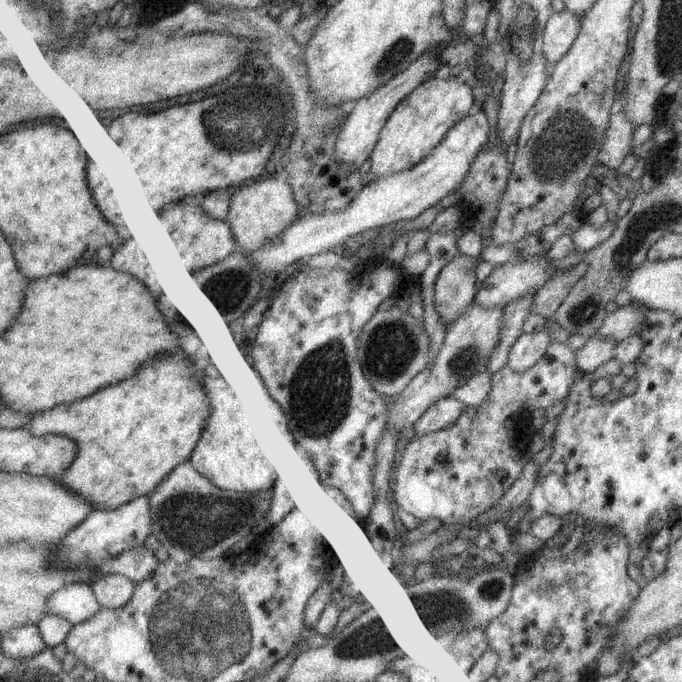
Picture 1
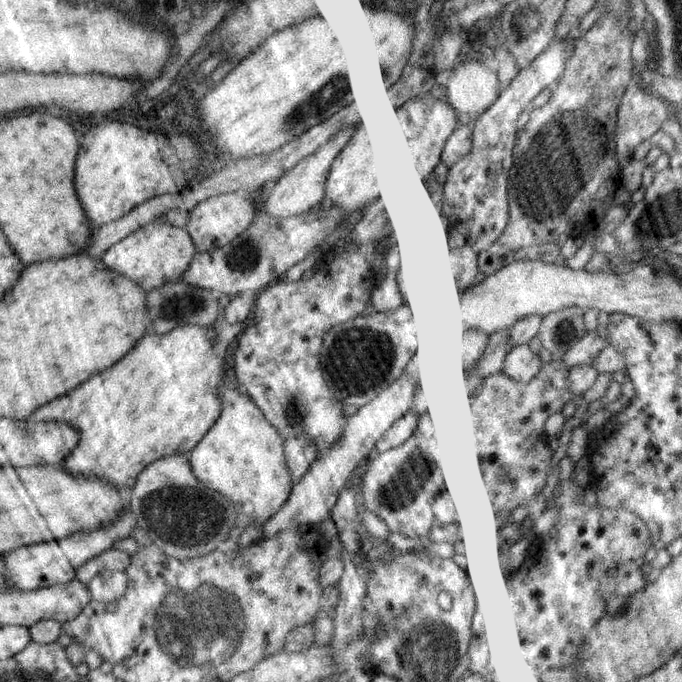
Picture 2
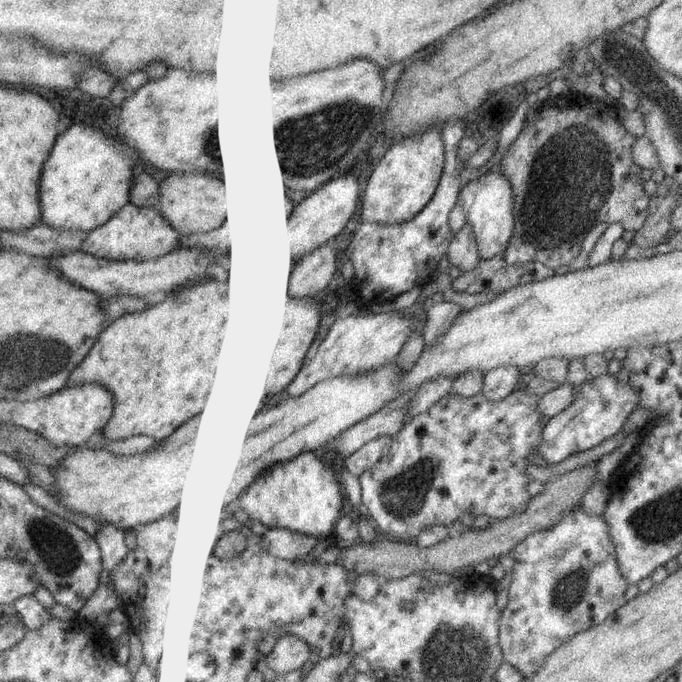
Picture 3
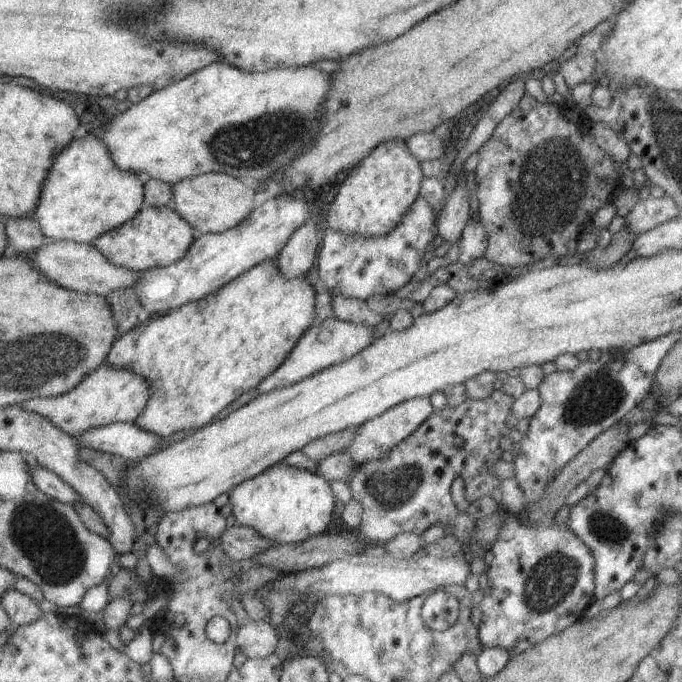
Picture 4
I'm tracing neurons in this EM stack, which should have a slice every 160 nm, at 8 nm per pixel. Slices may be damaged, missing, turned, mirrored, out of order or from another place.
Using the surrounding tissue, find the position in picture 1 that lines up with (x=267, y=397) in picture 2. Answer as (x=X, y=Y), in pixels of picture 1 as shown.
(x=291, y=387)

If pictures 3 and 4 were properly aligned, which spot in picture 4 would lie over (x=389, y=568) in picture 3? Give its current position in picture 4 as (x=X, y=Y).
(x=372, y=566)

